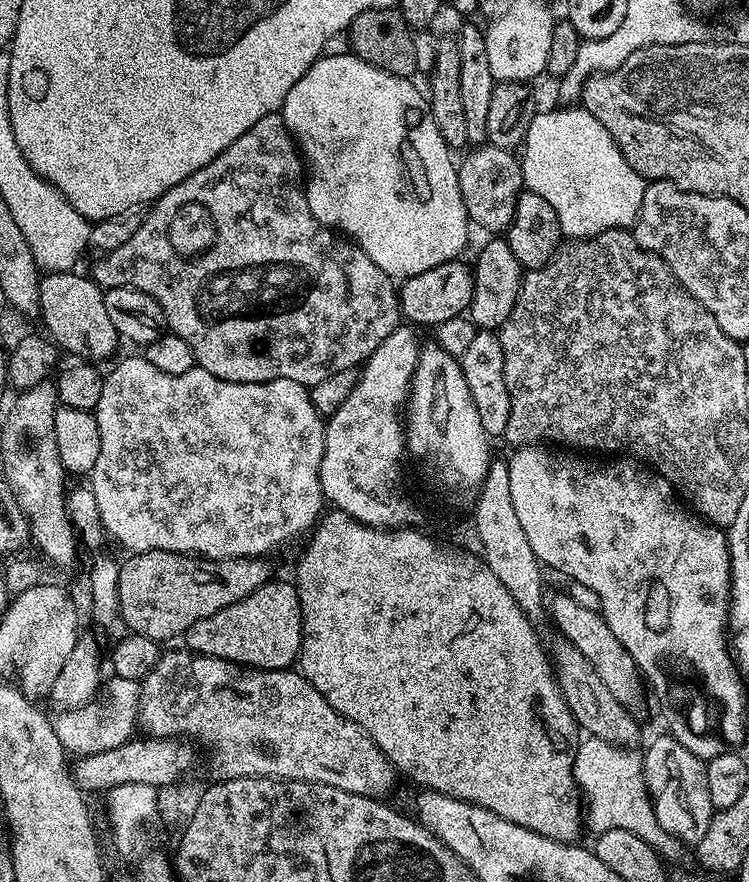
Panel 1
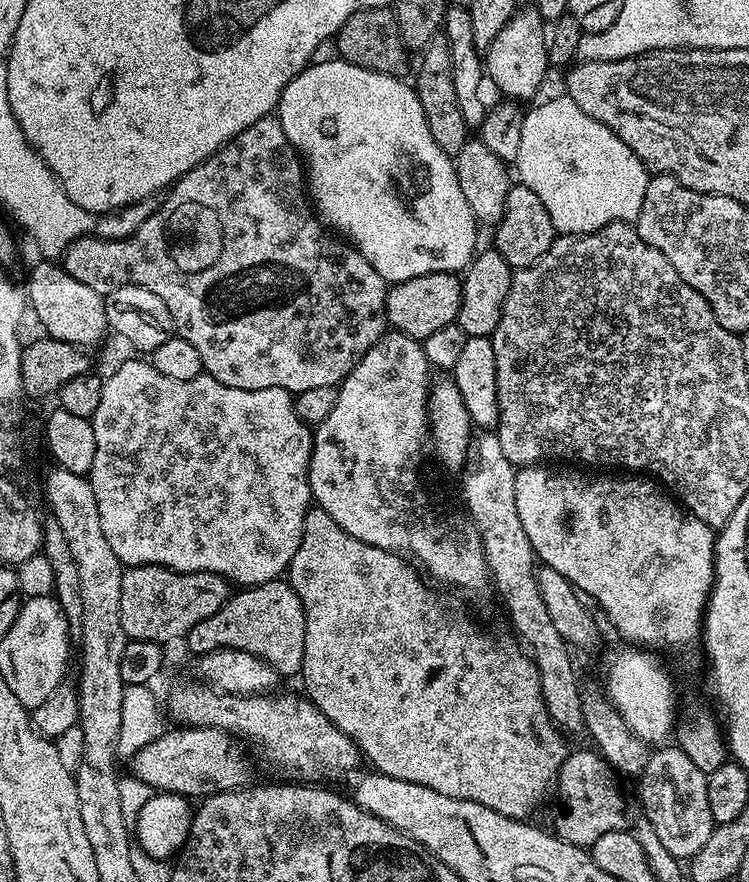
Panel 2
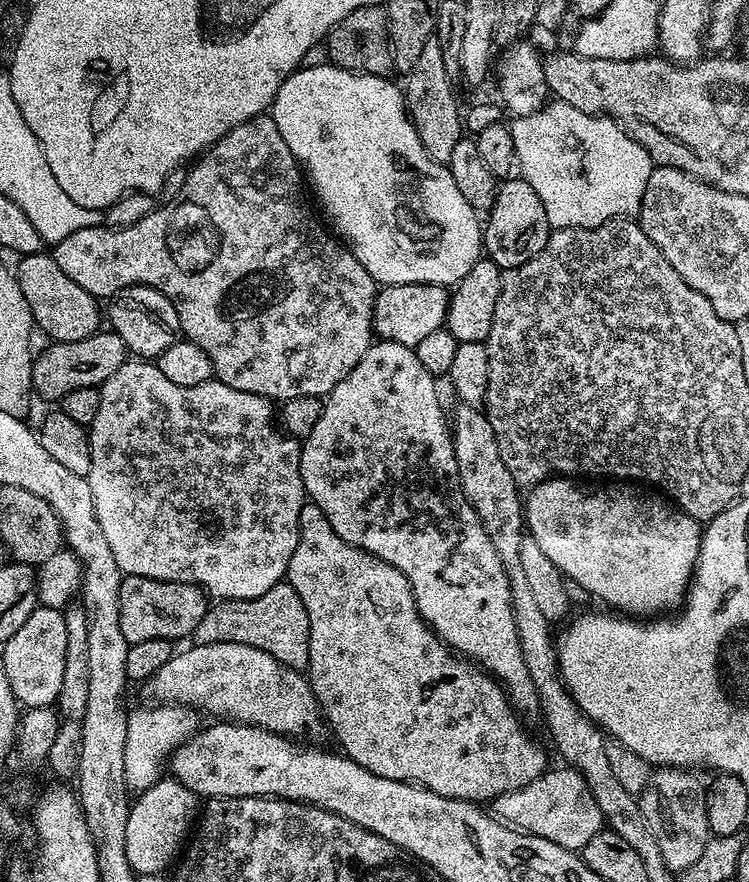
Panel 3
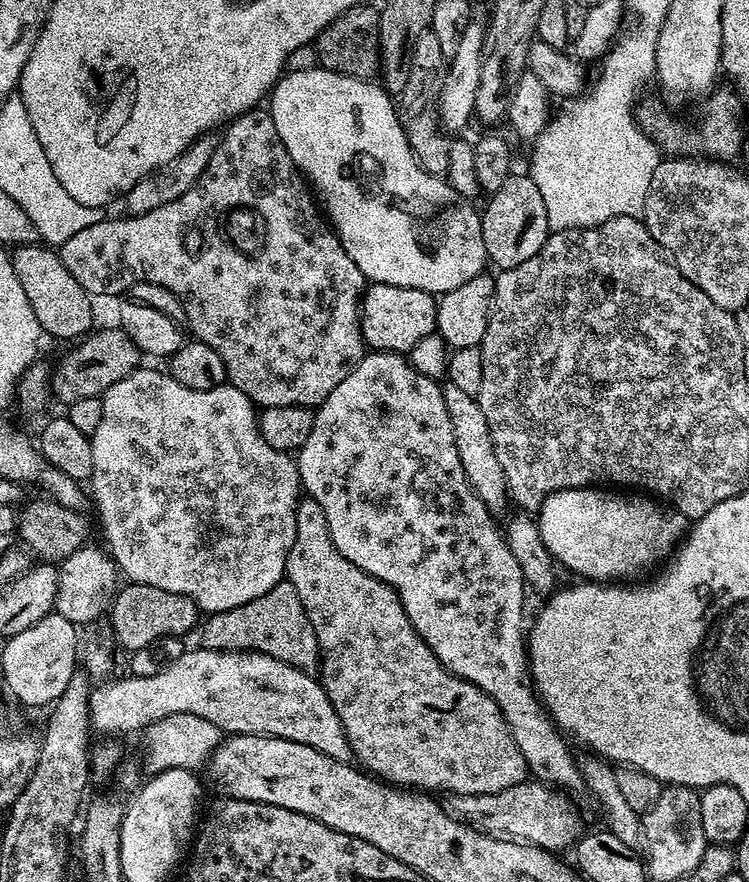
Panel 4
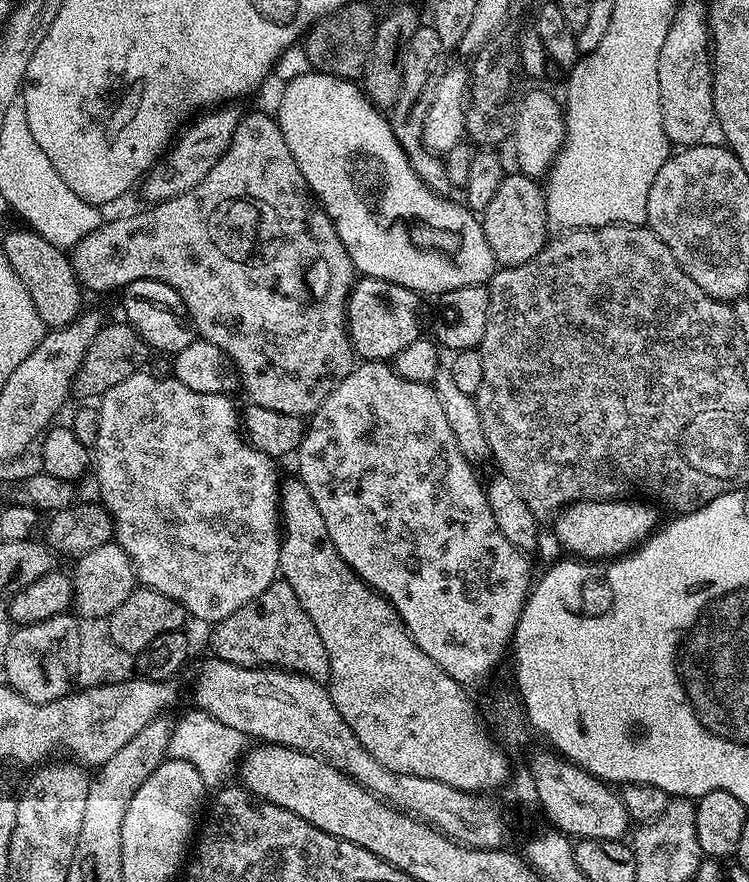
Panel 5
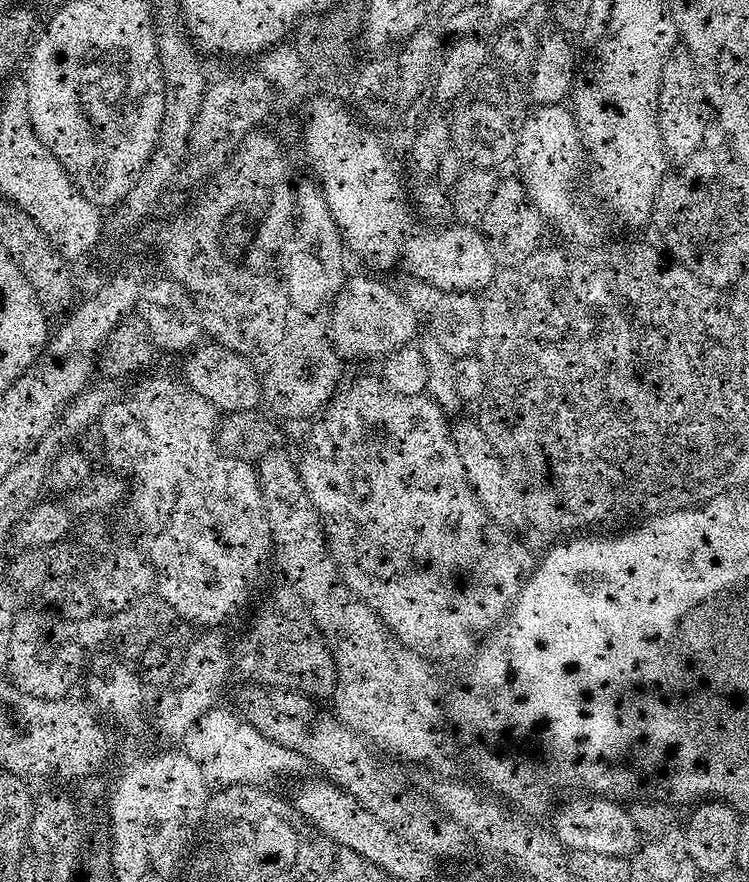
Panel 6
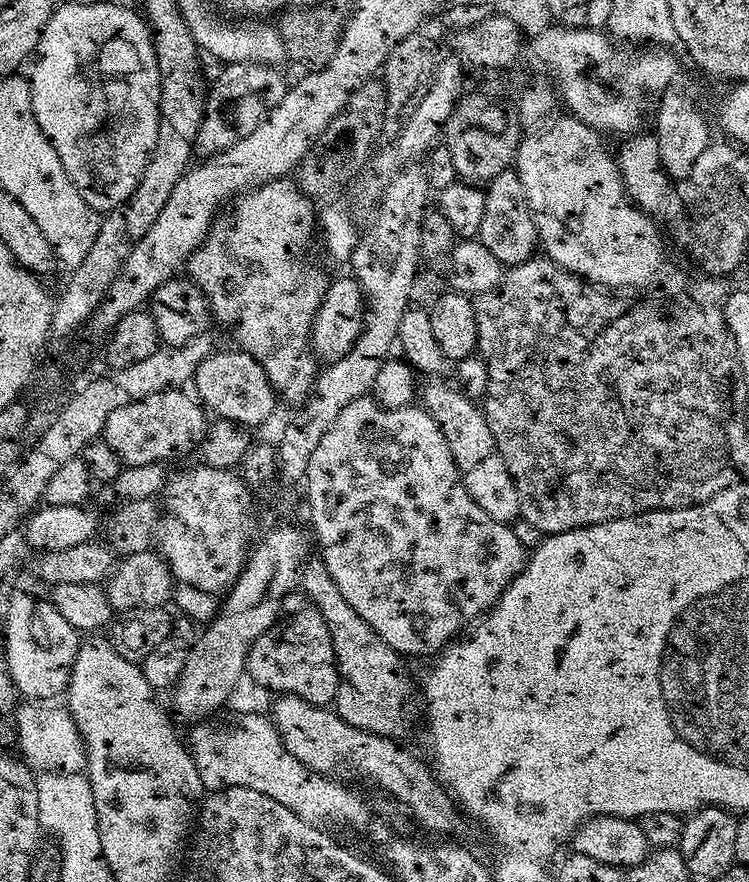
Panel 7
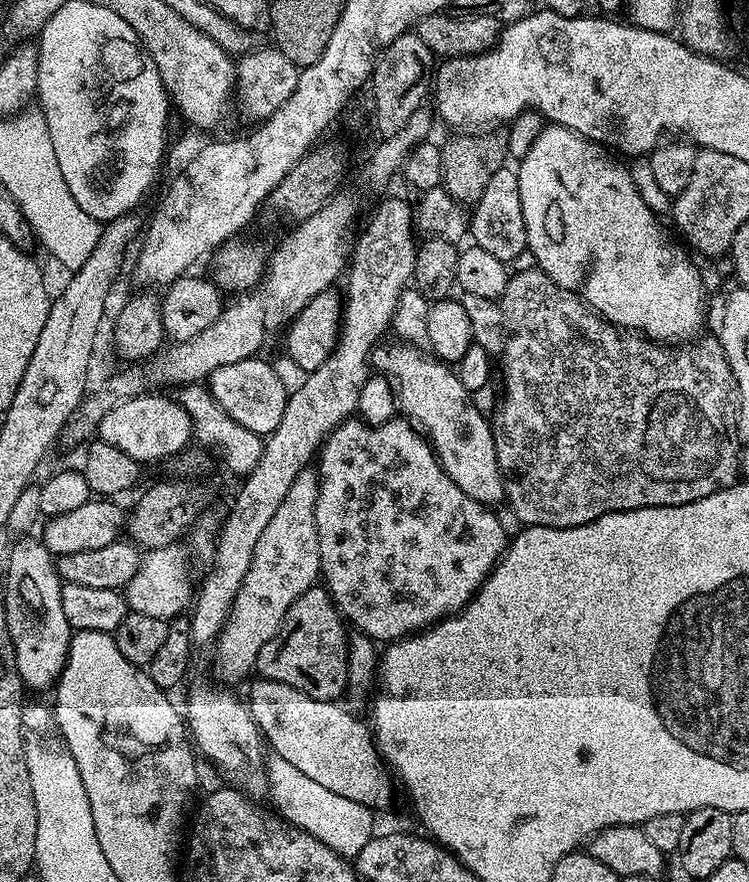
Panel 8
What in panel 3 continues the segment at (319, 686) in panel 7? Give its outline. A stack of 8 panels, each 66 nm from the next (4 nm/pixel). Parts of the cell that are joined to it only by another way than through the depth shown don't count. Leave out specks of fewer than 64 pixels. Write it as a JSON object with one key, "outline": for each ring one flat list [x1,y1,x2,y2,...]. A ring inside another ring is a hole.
{"outline":[[287,581,271,587,265,594,252,599,222,600,213,603,202,614,194,633,197,644,238,642,239,645,264,649,271,657,295,672,304,672,310,658,310,618,302,598]]}

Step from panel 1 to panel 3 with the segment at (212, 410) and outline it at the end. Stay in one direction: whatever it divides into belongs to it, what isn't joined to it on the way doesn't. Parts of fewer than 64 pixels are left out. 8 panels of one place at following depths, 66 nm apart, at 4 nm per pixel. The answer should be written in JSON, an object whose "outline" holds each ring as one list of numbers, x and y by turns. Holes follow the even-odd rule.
{"outline":[[139,358,125,360,124,365,114,370,114,374,110,374,110,378,106,378,99,389,102,403,98,406,98,415,88,428,90,470,87,478,90,494,94,494,94,510,98,514,102,534,106,534,106,542,121,573,124,576,196,584,217,601,258,598,283,581,288,575,290,558,294,558,294,546,298,546,298,518,306,502,306,493,300,469,301,441,285,434,278,427,273,401,258,394,246,394,246,390,234,390,234,386,226,386,215,378,202,382,202,386,177,386,163,376,155,363]]}

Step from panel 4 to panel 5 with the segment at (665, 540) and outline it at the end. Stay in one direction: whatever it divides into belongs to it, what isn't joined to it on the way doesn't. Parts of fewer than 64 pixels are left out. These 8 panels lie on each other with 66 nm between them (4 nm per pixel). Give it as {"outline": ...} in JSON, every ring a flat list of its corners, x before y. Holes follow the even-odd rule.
{"outline":[[640,498,627,500,580,500,555,517,556,536,565,553,593,562,607,562,639,548,657,527,657,509]]}

